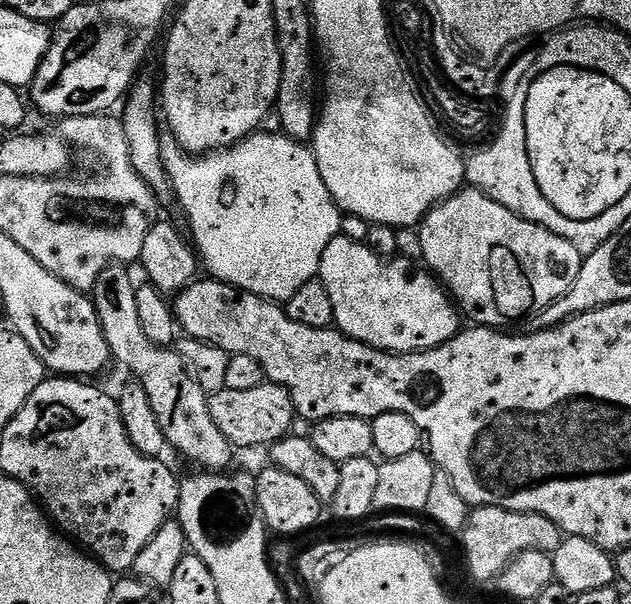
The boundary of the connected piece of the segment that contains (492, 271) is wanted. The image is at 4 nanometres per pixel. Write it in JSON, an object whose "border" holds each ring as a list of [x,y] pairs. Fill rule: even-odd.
{"border":[[[474,186],[464,187],[442,204],[436,204],[424,216],[417,234],[421,238],[422,263],[434,273],[460,313],[476,325],[496,330],[506,329],[506,324],[514,320],[534,317],[561,299],[573,282],[577,282],[577,274],[581,274],[585,259],[584,253],[579,252],[573,242],[513,214]]]}

